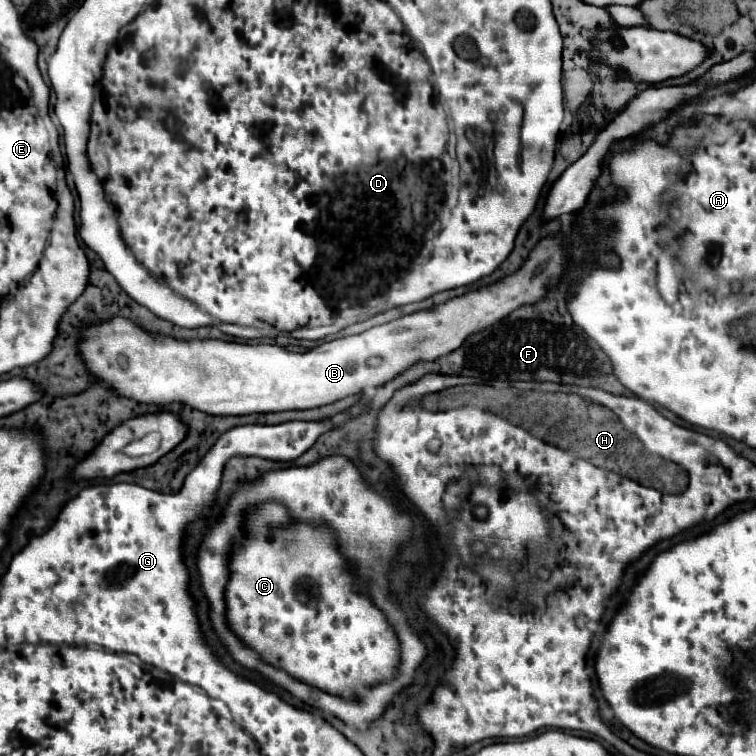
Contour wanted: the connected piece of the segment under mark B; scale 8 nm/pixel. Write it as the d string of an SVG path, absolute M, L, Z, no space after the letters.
M551 237L543 239L521 265L519 271L507 275L487 287L477 291L469 291L461 297L449 299L443 305L437 305L427 311L417 311L395 321L389 321L379 327L371 327L359 335L339 337L327 341L319 347L303 349L295 345L279 347L279 345L245 345L245 343L229 343L217 339L205 341L177 341L171 337L159 337L143 331L129 319L111 319L97 327L89 327L83 333L83 359L87 369L105 381L109 387L119 391L123 397L133 397L143 403L167 405L173 401L187 403L199 411L207 411L211 415L249 415L249 413L271 413L271 411L289 411L289 409L311 409L333 403L347 395L355 395L365 387L383 385L393 379L399 371L407 369L415 361L435 361L441 355L455 351L471 333L491 327L493 323L505 319L511 311L521 305L529 305L539 301L547 293L549 283L557 283L567 257L561 249L561 239Z

